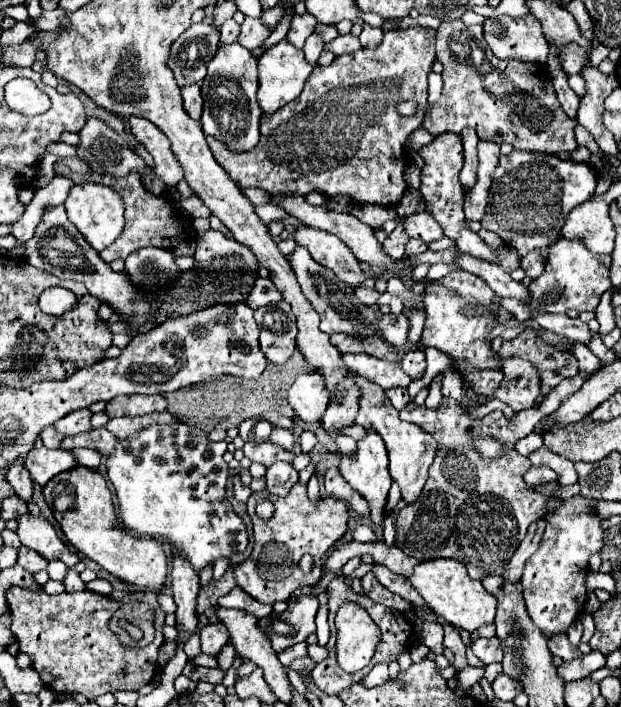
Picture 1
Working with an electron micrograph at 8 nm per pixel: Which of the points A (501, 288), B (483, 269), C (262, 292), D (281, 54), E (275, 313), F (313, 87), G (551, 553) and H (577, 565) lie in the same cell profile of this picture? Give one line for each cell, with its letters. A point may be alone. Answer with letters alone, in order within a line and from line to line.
A B
C
D
E
F
G H

